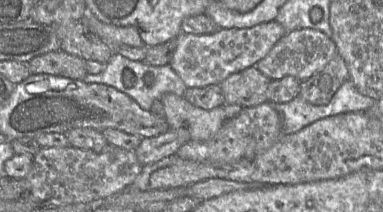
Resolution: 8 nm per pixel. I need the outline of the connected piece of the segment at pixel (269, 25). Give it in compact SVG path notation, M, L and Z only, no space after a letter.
M275 20L250 28L219 29L211 34L180 33L175 38L176 49L169 65L187 88L220 84L231 74L253 67L286 33Z

